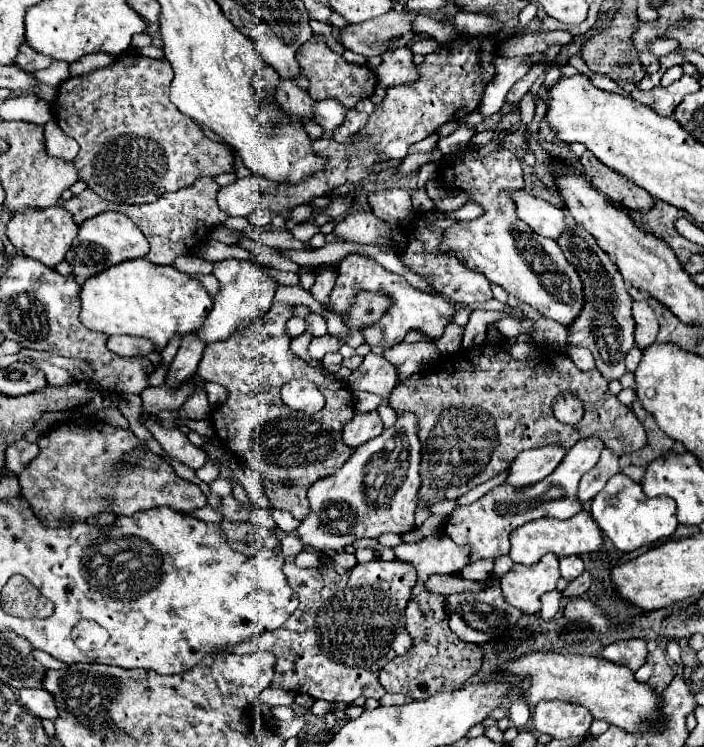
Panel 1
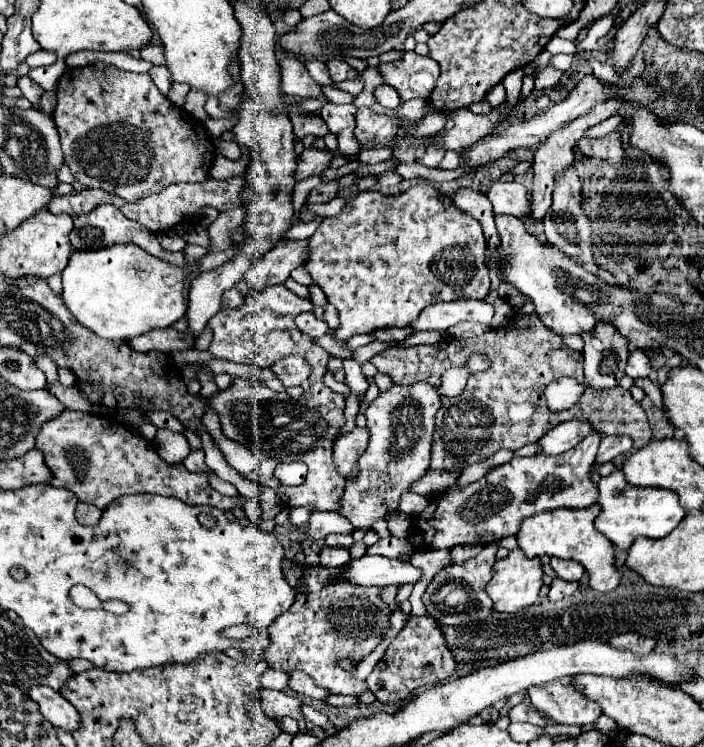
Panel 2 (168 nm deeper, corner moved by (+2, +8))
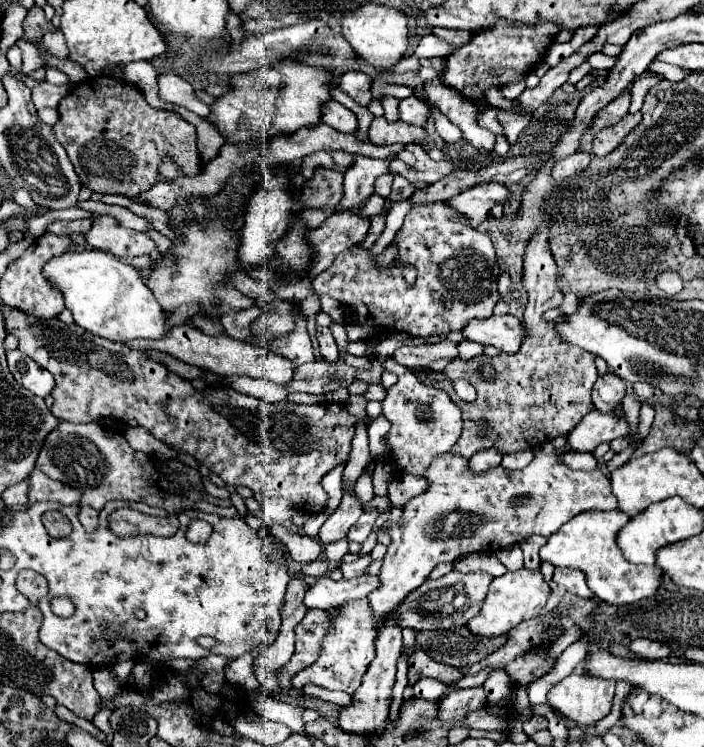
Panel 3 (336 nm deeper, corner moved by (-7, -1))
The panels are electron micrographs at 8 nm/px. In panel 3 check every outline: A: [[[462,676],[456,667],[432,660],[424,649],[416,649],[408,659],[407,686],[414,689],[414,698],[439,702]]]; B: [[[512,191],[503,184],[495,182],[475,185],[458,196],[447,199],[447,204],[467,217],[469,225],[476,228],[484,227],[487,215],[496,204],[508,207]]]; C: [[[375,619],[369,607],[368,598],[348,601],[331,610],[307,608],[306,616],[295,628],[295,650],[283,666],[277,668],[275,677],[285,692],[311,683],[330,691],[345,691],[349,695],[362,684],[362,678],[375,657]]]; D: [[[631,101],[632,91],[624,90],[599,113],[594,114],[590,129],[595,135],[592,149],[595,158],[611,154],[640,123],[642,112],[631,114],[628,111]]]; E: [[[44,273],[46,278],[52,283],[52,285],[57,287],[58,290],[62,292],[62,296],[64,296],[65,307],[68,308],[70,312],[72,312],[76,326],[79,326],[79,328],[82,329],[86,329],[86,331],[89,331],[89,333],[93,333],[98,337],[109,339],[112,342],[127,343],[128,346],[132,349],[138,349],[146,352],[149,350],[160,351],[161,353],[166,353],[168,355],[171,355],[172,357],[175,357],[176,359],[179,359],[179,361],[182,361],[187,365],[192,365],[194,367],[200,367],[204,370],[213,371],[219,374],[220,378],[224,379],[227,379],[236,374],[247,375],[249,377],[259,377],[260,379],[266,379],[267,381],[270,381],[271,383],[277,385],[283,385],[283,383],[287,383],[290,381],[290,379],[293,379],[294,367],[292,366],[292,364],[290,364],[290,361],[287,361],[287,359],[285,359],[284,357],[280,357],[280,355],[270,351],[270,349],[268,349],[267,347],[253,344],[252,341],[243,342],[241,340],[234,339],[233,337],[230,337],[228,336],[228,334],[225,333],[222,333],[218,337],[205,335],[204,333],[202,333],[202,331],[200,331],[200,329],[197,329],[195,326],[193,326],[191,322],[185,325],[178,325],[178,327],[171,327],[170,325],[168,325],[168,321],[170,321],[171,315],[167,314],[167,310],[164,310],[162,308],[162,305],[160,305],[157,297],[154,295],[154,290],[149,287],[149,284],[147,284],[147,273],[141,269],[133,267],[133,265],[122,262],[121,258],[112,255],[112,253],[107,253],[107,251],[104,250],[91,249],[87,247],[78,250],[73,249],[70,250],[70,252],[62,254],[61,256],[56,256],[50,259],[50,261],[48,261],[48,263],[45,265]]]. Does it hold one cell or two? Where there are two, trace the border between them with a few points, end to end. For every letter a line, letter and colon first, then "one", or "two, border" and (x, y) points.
A: two, border (412, 687), (420, 678), (430, 677), (445, 683), (450, 688)
B: one
C: two, border (331, 610), (333, 620), (323, 638), (317, 659), (303, 668), (292, 679), (291, 687)
D: two, border (628, 111), (615, 124), (604, 128), (595, 135)
E: two, border (171, 327), (164, 336), (157, 339), (137, 337), (125, 342)

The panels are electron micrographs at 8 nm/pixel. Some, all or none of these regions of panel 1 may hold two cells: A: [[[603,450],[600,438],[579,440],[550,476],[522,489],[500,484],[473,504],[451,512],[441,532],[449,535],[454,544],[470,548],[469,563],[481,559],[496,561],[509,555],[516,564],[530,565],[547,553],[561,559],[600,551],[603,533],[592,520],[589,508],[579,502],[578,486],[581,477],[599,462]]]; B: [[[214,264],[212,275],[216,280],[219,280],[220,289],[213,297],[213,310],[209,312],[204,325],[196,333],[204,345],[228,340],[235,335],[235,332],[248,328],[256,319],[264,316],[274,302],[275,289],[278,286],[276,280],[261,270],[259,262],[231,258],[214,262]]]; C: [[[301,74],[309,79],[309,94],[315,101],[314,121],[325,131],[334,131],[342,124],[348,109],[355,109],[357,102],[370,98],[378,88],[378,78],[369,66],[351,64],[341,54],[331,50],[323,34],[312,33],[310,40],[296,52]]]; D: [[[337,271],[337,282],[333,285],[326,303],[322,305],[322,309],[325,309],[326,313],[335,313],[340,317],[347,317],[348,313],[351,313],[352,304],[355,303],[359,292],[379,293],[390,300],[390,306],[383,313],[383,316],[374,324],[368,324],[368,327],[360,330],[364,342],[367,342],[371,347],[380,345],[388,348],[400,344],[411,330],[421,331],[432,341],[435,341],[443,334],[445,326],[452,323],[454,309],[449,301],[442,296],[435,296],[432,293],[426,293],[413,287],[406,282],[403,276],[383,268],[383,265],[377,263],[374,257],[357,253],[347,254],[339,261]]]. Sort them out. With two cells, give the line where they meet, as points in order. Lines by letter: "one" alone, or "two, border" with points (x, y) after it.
A: two, border (585, 507), (564, 519), (545, 516), (519, 525), (509, 535), (508, 554)
B: one
C: two, border (316, 101), (330, 97), (337, 99), (347, 109)
D: one

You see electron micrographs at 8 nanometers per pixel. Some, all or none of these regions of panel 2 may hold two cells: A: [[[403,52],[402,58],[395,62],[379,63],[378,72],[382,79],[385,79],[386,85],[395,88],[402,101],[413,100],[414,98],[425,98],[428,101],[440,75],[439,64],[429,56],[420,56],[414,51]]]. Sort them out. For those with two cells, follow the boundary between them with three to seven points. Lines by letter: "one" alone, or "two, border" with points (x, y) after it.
A: one

